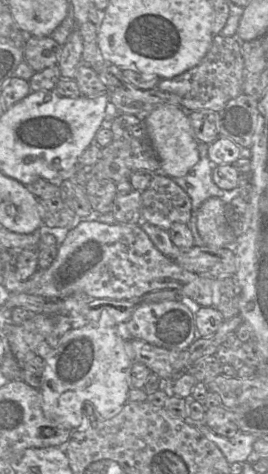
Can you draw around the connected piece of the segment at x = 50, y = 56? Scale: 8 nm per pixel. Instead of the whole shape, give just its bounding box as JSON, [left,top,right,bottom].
[24,36,62,72]

